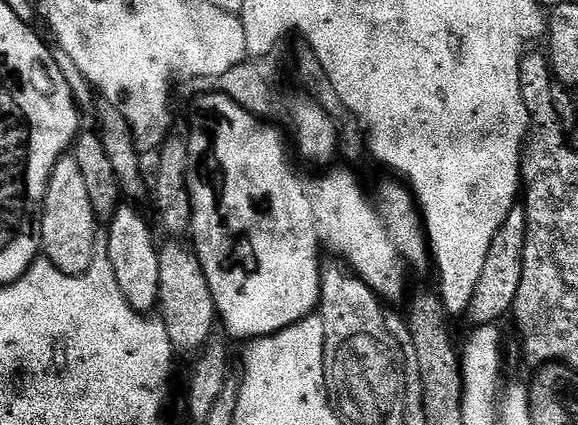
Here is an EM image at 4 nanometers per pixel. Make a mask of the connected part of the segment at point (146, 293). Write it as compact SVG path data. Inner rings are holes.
M121 205L115 213L112 227L108 230L111 273L116 275L118 288L122 288L126 300L133 308L141 312L155 311L160 301L160 251L158 241L152 235L152 226L132 206Z

